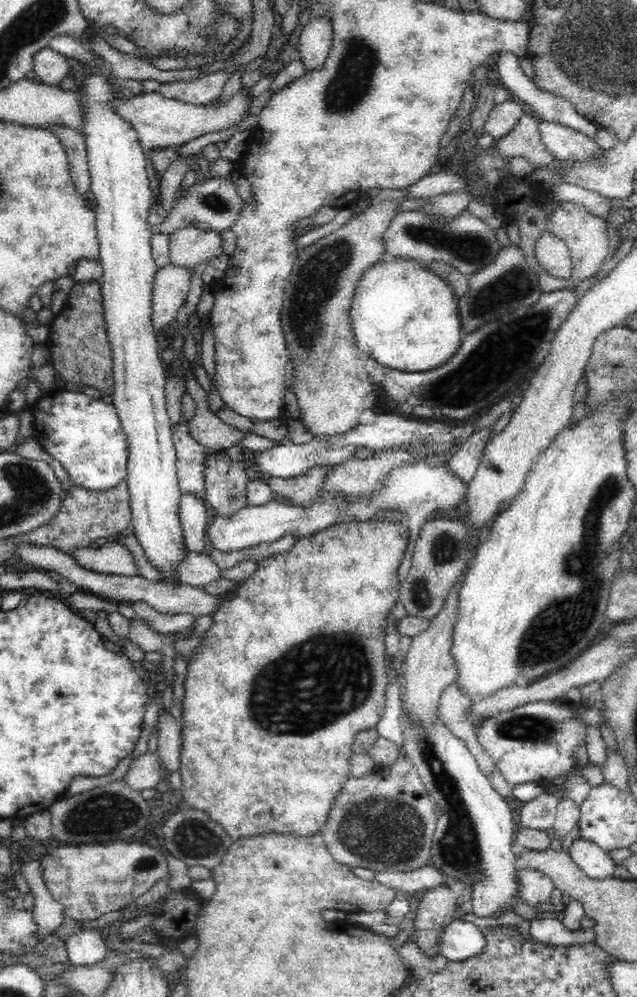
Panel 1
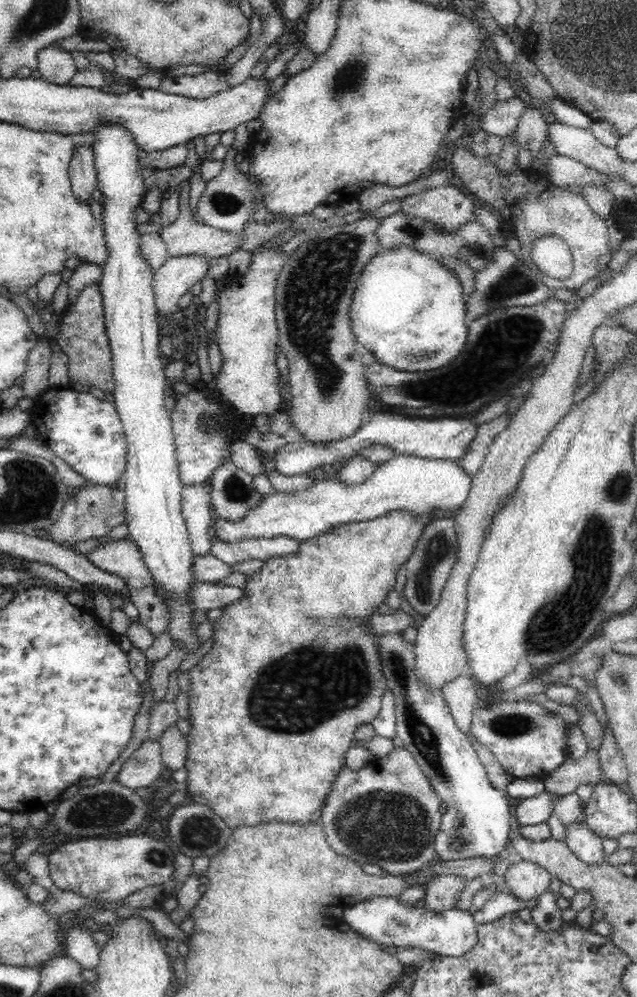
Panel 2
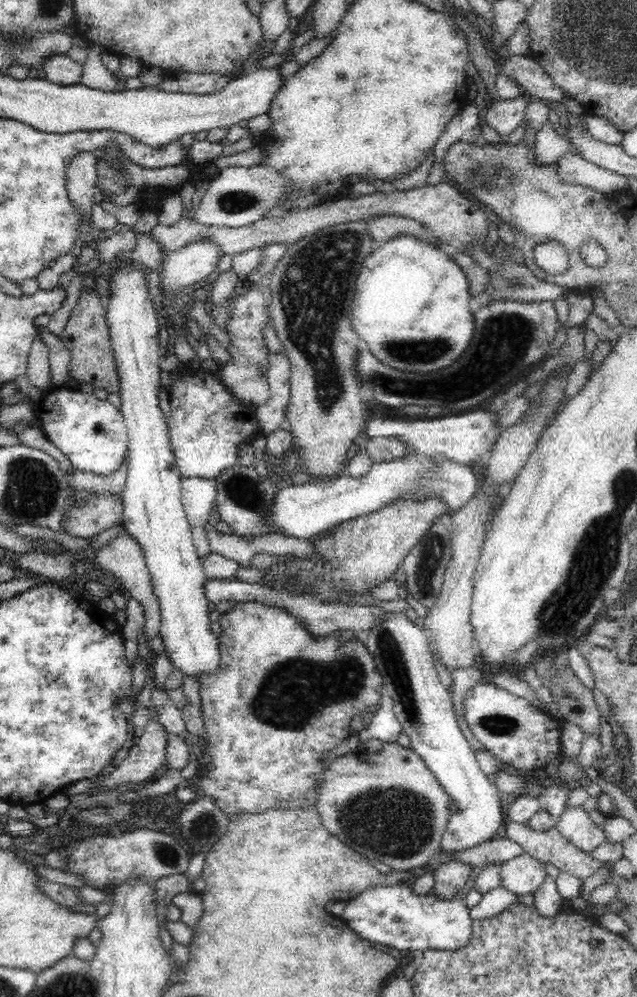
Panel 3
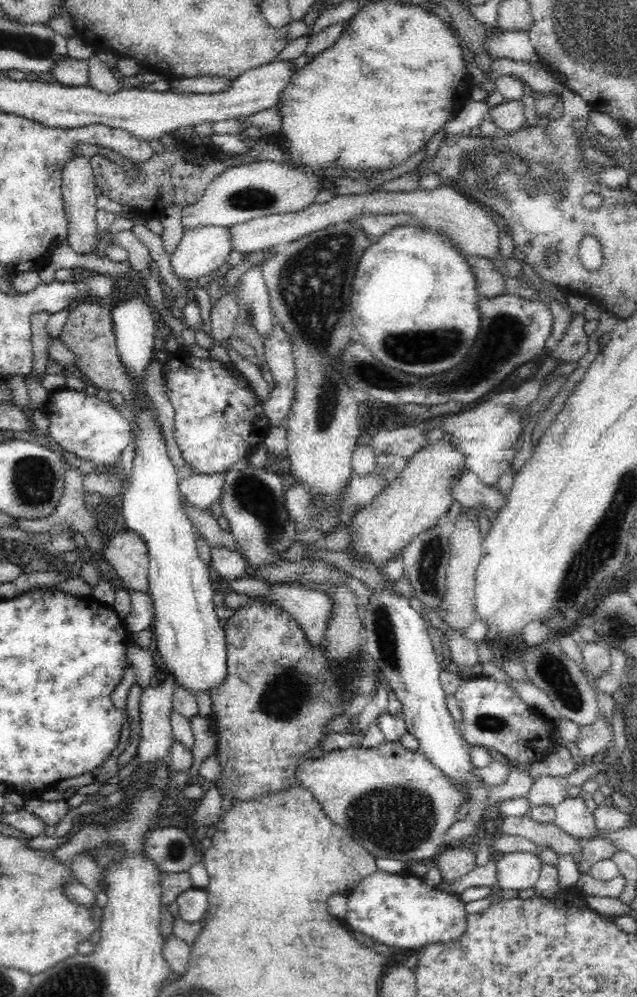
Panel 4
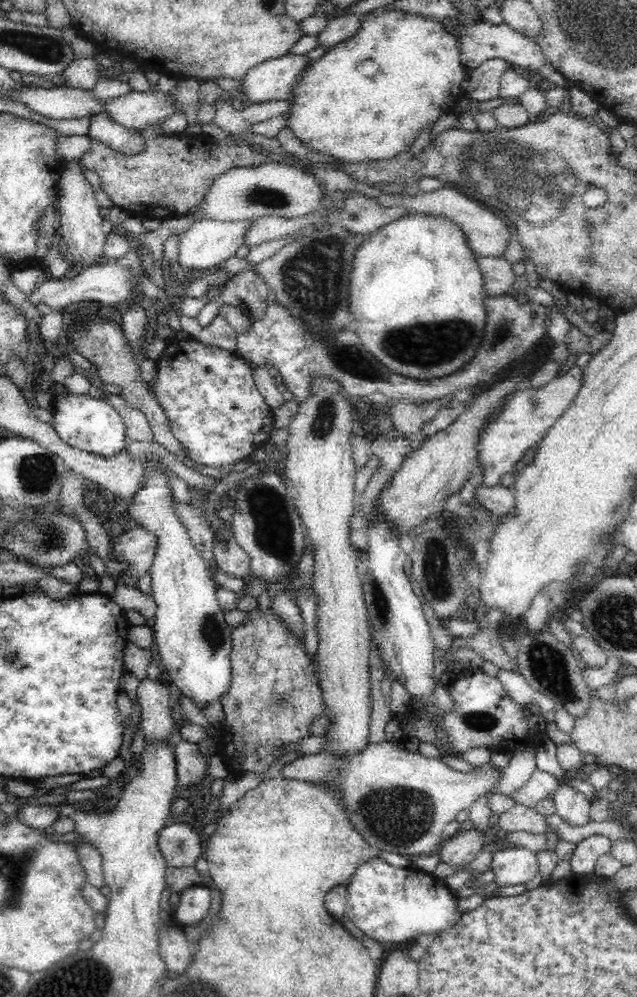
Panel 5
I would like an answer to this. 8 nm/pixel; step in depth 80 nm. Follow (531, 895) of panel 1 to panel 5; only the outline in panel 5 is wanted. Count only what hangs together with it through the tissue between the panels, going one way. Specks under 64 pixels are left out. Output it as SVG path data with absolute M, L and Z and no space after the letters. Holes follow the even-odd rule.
M508 848L494 854L490 869L498 886L525 885L538 875L539 862L530 850Z

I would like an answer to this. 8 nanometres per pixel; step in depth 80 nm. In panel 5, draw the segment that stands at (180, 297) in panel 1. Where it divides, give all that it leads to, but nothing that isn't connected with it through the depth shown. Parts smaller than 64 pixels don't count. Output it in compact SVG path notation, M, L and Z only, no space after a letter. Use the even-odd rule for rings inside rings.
M214 219L196 221L179 238L176 261L188 272L192 270L209 272L212 268L221 268L223 263L234 256L236 250L242 246L248 226L250 226L250 219L238 222L220 222Z

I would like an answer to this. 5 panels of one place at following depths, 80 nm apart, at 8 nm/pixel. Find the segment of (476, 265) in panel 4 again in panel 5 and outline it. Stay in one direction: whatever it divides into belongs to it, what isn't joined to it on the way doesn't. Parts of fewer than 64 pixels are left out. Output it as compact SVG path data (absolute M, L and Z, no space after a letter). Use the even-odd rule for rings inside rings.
M474 256L482 275L482 288L486 296L506 295L514 282L512 265L504 257Z

